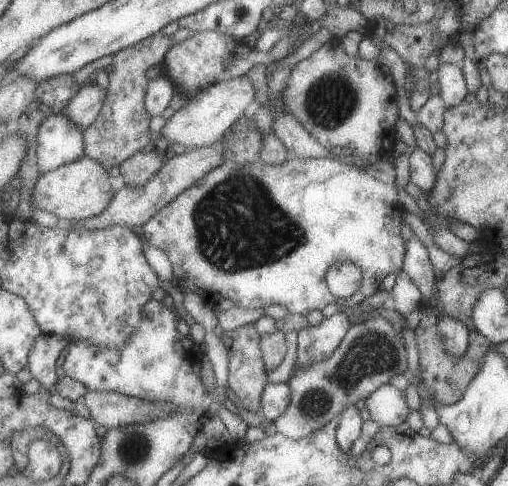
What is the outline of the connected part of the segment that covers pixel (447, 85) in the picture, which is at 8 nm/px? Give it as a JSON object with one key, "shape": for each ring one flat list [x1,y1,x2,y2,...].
{"shape":[[458,64,438,65,437,84,438,95,445,108,457,106,468,93]]}

